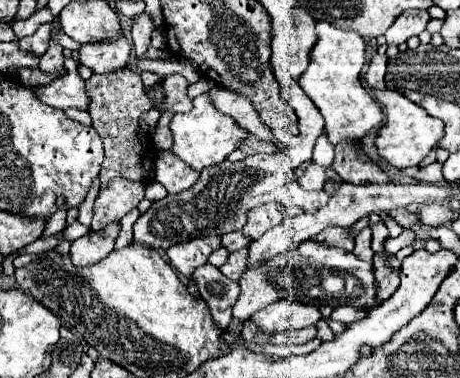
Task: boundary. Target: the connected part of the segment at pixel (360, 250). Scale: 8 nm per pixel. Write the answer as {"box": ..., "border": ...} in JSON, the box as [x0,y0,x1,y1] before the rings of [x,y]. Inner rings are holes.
{"box":[352,227,374,261],"border":[[[364,227],[362,231],[358,231],[358,235],[356,235],[356,247],[354,247],[352,253],[356,257],[362,257],[364,261],[370,261],[372,259],[374,251],[370,247],[370,227]]]}

